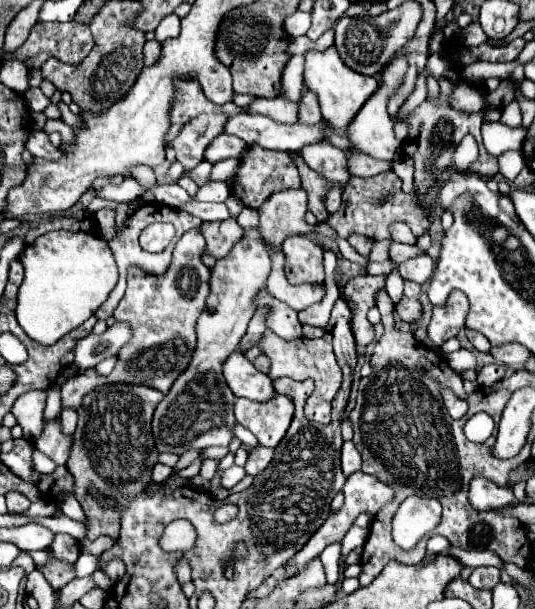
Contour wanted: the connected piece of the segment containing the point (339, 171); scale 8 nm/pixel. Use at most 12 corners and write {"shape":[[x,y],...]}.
{"shape":[[329,142],[301,148],[305,164],[321,172],[333,188],[327,210],[337,212],[349,180],[347,154]]}

